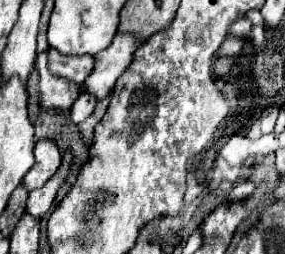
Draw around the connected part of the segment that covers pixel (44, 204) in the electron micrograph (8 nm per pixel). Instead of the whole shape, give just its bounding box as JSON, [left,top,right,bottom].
[26,148,74,218]

